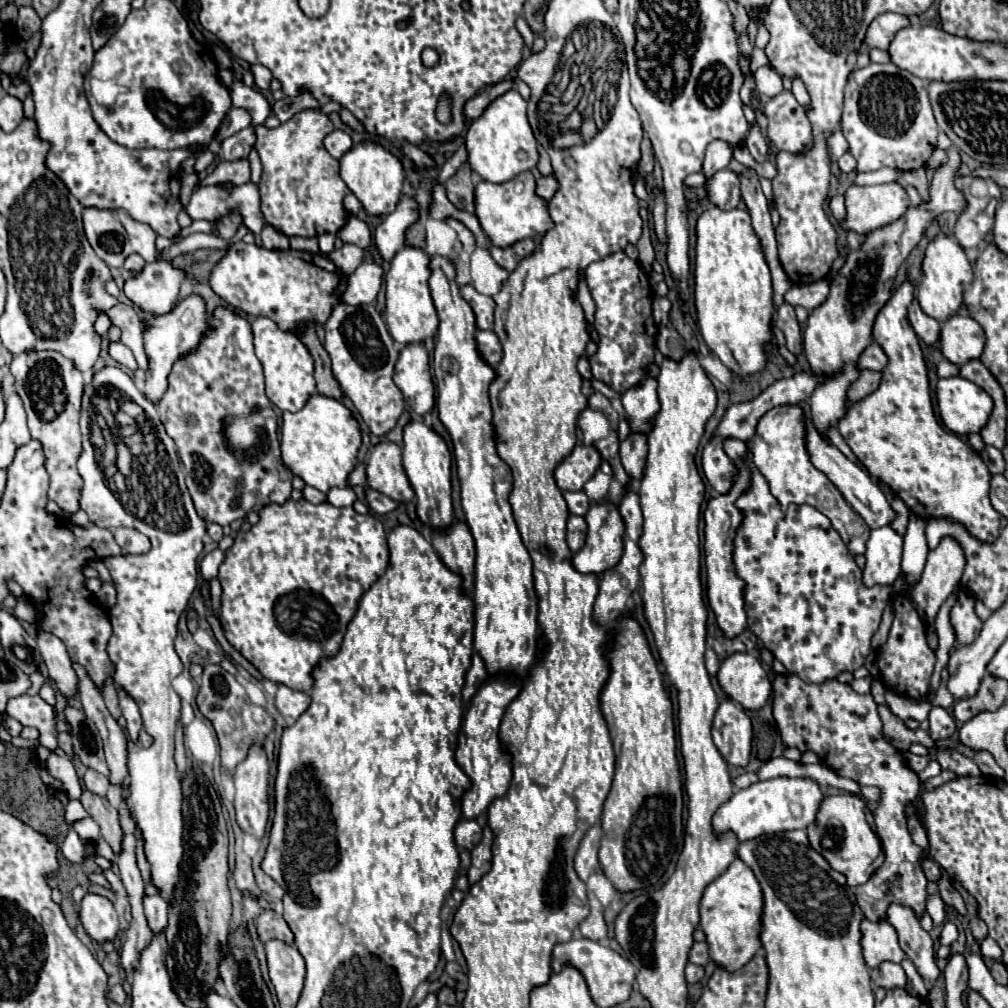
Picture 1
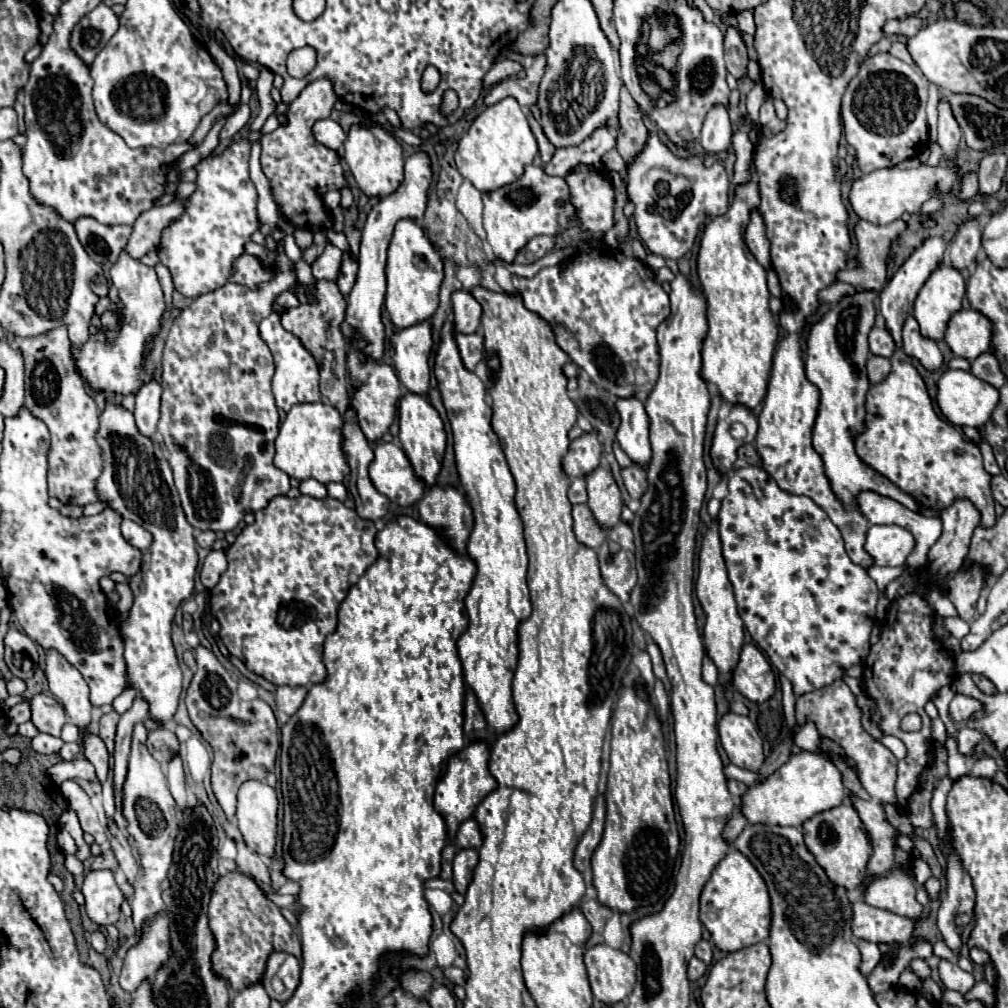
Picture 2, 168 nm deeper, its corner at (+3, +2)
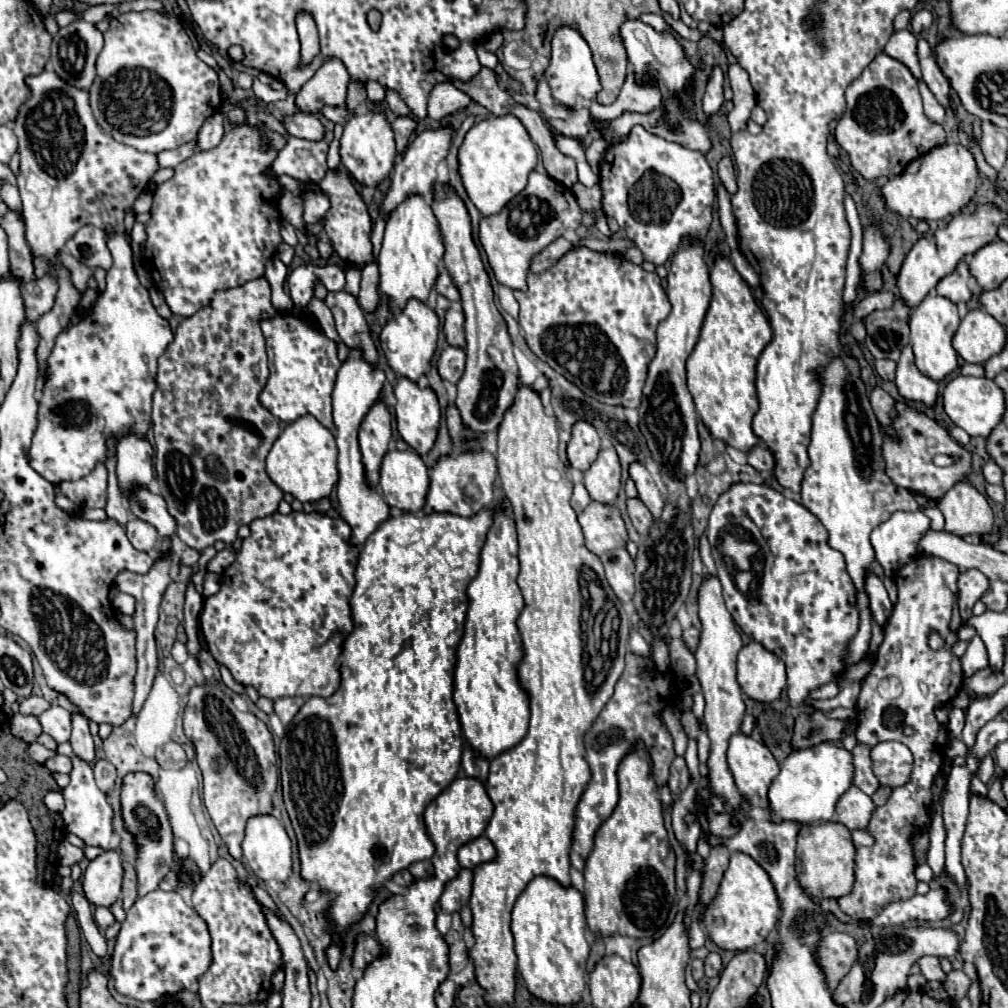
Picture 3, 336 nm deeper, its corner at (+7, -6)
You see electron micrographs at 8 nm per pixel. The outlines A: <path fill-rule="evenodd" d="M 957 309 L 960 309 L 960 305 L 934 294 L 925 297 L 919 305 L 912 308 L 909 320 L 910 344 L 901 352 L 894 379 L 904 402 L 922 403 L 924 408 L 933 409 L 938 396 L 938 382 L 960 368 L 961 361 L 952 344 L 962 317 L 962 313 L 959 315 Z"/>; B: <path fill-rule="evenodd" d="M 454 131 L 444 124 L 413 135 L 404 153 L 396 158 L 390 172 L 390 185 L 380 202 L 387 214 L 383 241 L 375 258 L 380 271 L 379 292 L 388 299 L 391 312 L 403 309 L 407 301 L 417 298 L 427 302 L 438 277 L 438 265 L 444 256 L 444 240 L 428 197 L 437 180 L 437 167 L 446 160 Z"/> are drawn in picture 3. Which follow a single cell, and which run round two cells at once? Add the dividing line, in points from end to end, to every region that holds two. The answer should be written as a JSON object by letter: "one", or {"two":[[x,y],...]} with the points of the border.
{"A":{"two":[[910,343],[913,362],[916,368],[923,375],[937,382]]},"B":{"two":[[427,197],[418,193],[409,194],[387,214]]}}

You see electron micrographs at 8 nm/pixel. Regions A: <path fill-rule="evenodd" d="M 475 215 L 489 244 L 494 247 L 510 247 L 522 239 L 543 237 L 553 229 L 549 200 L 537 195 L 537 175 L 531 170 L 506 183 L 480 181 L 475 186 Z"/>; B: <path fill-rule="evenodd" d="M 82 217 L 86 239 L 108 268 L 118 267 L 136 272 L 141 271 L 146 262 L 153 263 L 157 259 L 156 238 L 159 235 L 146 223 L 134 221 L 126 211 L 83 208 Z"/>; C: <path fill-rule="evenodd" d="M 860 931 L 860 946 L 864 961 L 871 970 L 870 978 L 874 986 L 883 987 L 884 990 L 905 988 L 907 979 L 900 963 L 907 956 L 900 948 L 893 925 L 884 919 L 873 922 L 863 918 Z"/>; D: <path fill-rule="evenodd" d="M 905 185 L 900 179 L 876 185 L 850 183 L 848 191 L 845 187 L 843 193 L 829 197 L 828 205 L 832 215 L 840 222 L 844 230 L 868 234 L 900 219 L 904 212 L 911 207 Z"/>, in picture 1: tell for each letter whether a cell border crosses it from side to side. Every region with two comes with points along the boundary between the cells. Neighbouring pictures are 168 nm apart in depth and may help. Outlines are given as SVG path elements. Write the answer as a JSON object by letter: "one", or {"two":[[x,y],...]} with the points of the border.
{"A":"one","B":{"two":[[147,261],[138,253],[133,252],[123,262],[123,267]]},"C":{"two":[[899,964],[884,960],[870,969]]},"D":{"two":[[843,192],[846,213],[840,223]]}}

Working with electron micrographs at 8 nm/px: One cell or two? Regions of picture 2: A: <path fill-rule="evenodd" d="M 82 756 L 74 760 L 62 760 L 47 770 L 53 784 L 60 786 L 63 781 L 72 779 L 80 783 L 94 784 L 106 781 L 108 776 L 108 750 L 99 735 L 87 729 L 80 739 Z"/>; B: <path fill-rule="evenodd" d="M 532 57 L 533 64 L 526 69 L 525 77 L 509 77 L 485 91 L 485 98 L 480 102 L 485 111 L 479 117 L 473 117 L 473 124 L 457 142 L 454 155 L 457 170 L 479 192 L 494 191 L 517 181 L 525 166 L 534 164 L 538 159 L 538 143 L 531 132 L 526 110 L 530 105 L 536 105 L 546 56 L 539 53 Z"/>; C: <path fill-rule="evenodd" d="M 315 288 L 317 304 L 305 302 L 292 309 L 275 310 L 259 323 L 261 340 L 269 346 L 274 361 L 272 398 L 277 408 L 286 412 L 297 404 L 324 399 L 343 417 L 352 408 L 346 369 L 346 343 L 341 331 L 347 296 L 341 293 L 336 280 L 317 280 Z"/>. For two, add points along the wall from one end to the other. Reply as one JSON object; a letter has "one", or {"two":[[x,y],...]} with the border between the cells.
{"A":{"two":[[82,756],[92,764],[98,781]]},"B":{"two":[[483,107],[493,104],[505,96],[512,96],[526,109]]},"C":{"two":[[280,311],[279,322],[300,340],[316,363],[319,371],[318,387],[323,398]]}}

